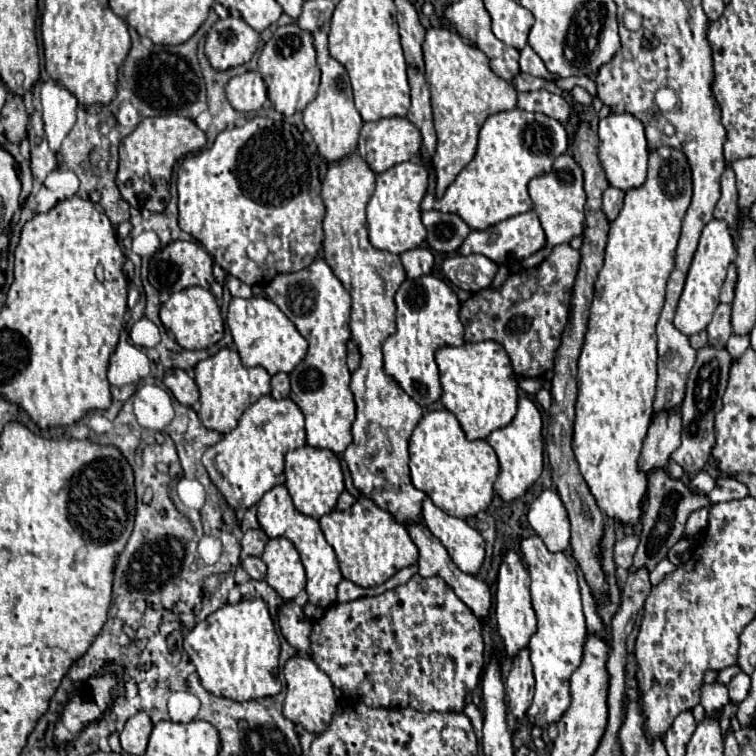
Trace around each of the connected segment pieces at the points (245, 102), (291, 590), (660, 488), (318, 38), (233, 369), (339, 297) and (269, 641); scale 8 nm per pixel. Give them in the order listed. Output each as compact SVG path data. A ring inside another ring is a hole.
M257 71L243 73L239 77L233 77L227 85L227 101L235 111L249 113L257 111L267 101L267 87Z
M285 537L269 539L261 559L267 565L267 583L283 599L295 599L305 587L305 569L293 543Z
M663 465L663 469L655 469L655 473L649 473L649 491L647 491L647 503L643 509L643 517L641 517L641 541L639 541L639 549L635 553L635 561L633 567L629 571L635 571L639 567L647 567L649 571L667 555L667 551L683 537L683 529L685 529L685 521L687 517L703 507L713 505L709 497L705 495L695 495L681 479L675 479L669 475L667 465Z
M327 27L313 33L313 37L317 49L317 65L321 69L321 85L315 101L311 101L303 111L303 123L307 131L313 135L313 141L317 143L317 151L323 157L323 161L327 165L335 165L335 161L341 161L343 157L351 157L357 151L363 119L353 105L353 93L351 93L347 71L327 53Z
M221 349L219 353L203 359L195 367L195 383L201 393L201 409L199 419L207 429L229 433L237 427L239 417L247 407L251 407L257 399L269 395L269 373L263 367L243 367L239 353L235 349Z
M315 259L307 269L277 275L265 289L267 297L293 321L297 331L309 341L307 357L295 367L291 377L291 401L305 415L307 445L329 449L341 455L351 445L351 425L355 421L355 401L349 391L351 373L347 369L347 341L351 297L333 275L325 259Z
M241 599L237 605L223 605L187 633L183 649L195 665L201 685L213 695L243 703L271 697L281 691L277 675L273 673L275 665L279 665L281 647L263 599Z

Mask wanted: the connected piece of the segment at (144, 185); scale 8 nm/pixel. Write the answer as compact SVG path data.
M167 115L143 119L119 145L119 171L115 183L121 197L137 211L163 213L169 203L169 179L173 165L183 155L201 149L205 141L205 133L187 117Z

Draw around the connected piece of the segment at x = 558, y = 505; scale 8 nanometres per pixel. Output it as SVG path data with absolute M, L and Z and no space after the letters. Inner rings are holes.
M543 491L529 507L529 523L551 553L565 553L569 547L569 519L557 491Z

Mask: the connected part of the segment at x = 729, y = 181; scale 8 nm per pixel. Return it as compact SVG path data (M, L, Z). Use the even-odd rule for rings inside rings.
M727 165L723 177L721 177L721 199L715 205L715 219L723 219L729 223L729 227L735 227L735 215L739 211L737 207L739 195L737 195L737 185L735 185L735 173Z

